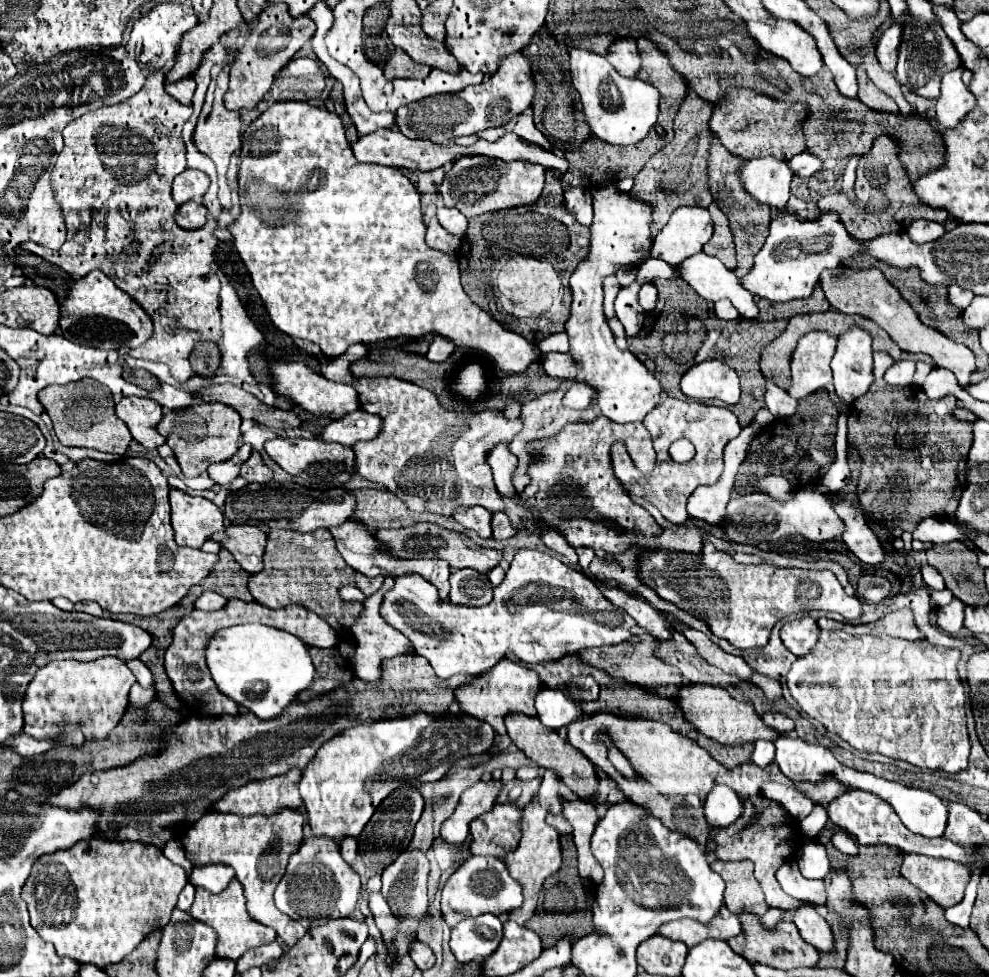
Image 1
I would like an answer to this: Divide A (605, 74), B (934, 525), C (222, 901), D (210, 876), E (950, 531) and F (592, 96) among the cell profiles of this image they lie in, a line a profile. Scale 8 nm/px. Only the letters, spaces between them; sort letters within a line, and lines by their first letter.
A F
B E
C
D

